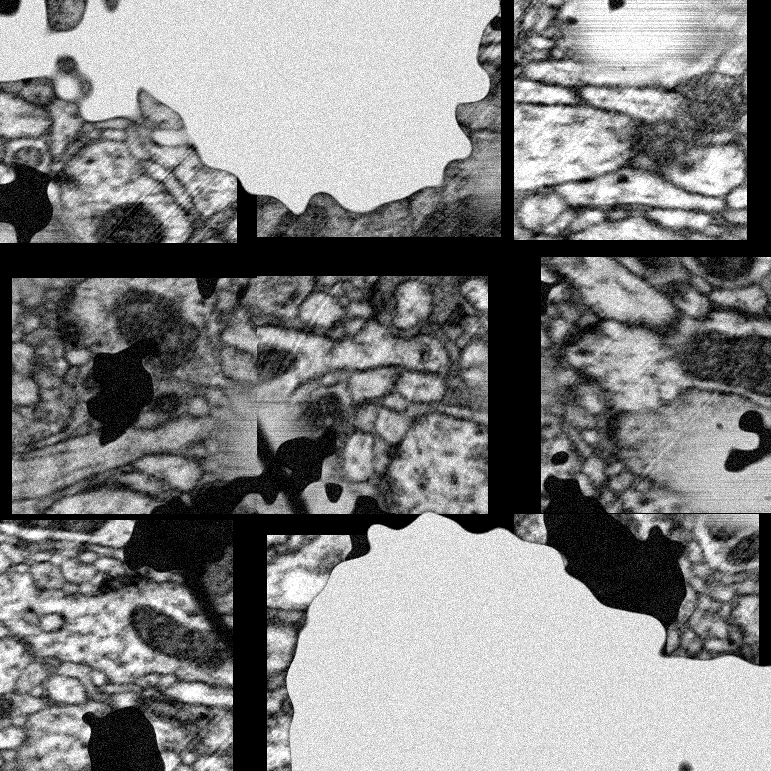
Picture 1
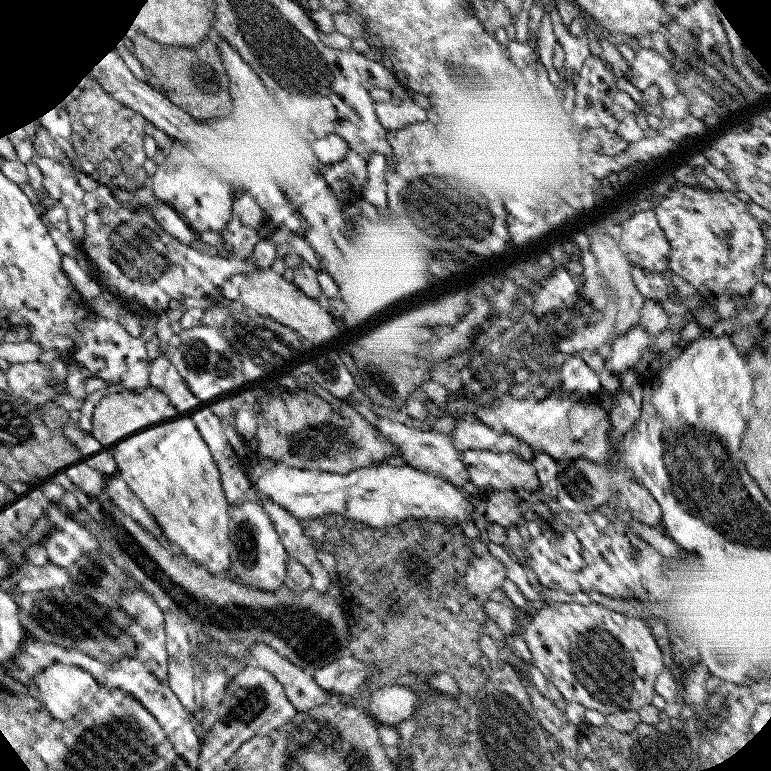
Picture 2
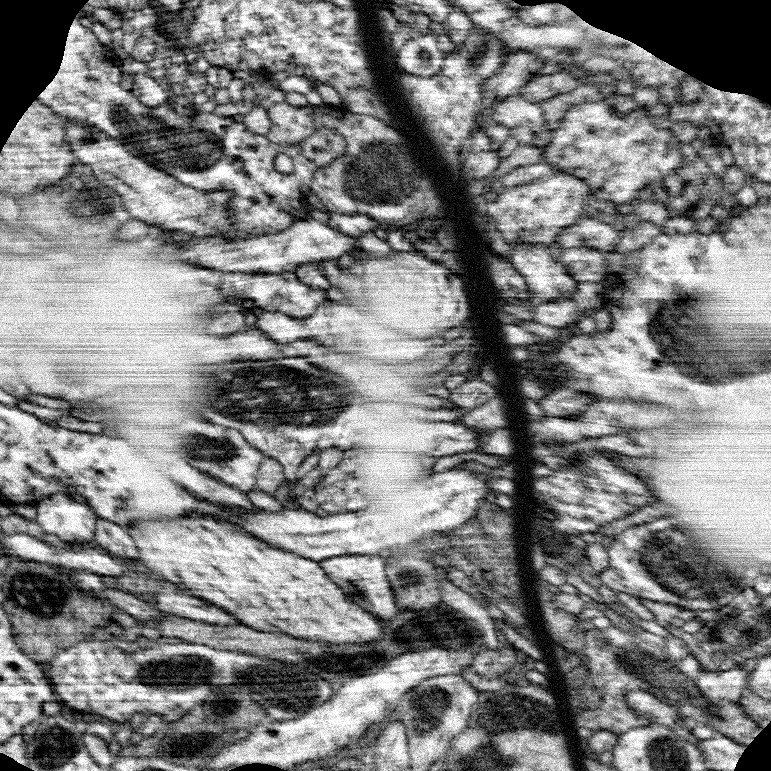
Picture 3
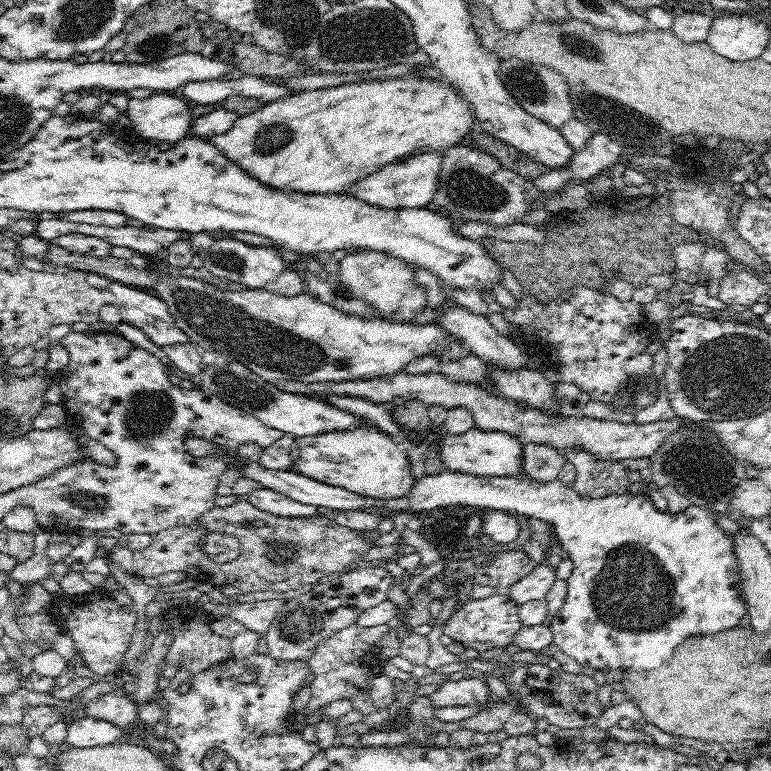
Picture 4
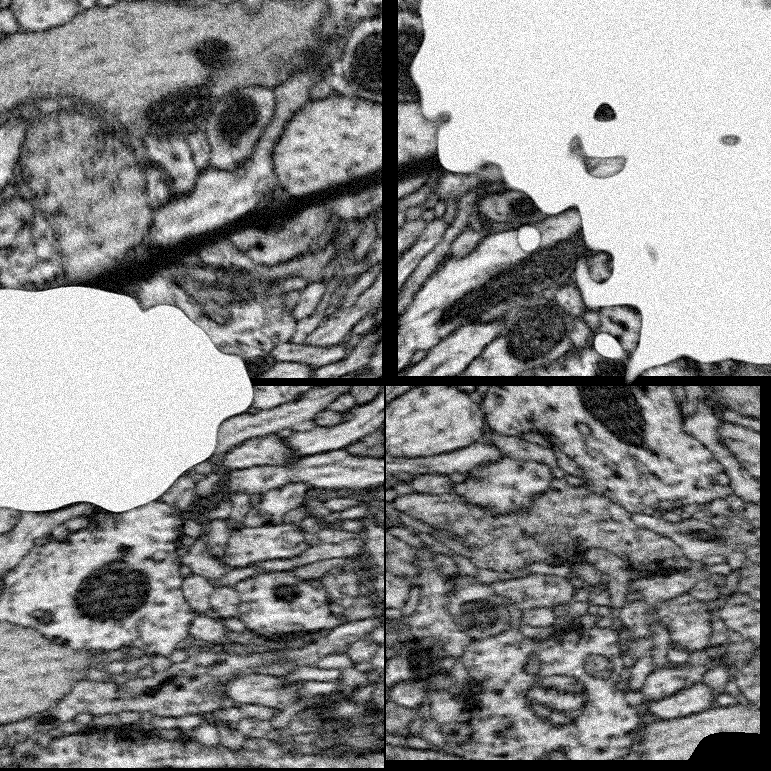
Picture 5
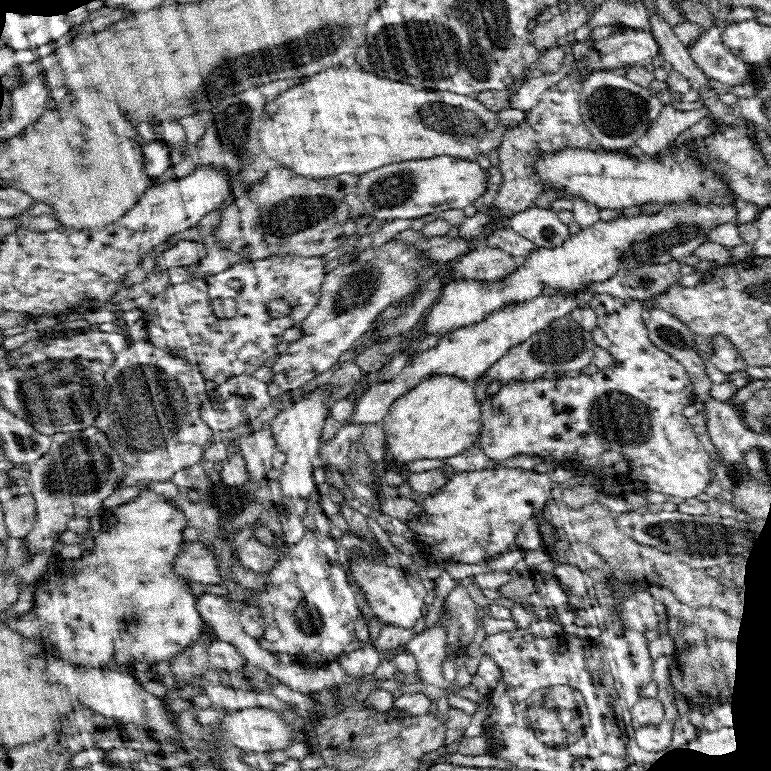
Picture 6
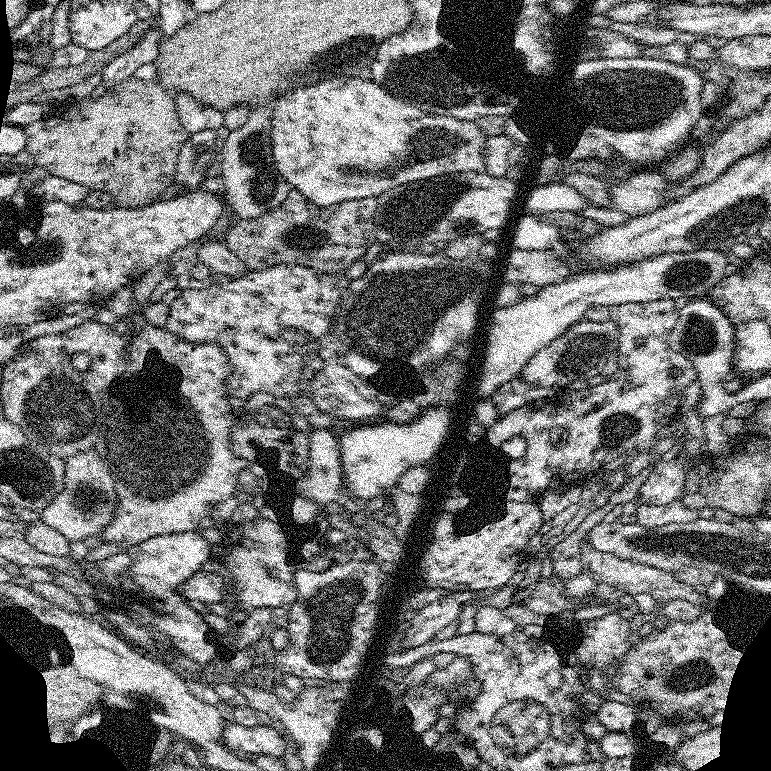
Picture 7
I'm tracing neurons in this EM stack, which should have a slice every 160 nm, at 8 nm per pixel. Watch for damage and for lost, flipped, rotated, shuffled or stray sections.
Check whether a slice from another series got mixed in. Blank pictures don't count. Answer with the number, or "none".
none

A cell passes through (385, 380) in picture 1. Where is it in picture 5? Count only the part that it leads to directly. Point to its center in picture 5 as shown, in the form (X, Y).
(204, 565)

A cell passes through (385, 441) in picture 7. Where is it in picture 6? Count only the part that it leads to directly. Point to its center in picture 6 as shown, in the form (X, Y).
(297, 430)

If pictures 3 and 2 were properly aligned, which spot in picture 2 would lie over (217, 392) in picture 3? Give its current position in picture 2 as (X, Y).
(225, 320)

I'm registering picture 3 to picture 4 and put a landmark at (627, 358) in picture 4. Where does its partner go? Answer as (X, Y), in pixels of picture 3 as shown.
(555, 516)

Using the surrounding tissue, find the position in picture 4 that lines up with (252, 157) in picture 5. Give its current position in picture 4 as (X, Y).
(513, 120)

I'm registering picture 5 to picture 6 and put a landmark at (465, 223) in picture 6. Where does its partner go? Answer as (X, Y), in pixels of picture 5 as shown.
(442, 213)

